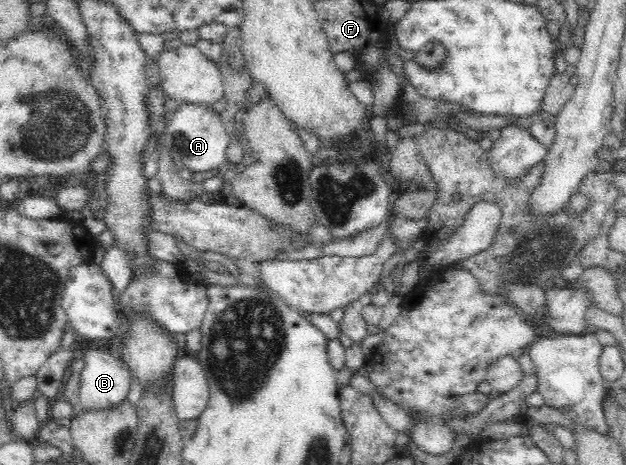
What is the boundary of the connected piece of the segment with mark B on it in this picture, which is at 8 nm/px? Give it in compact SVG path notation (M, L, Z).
M85 343L83 354L83 369L78 379L78 393L80 398L80 408L90 411L90 409L106 409L106 407L114 407L118 405L118 401L127 399L126 395L130 389L131 371L128 365L113 350L108 353L93 348Z

